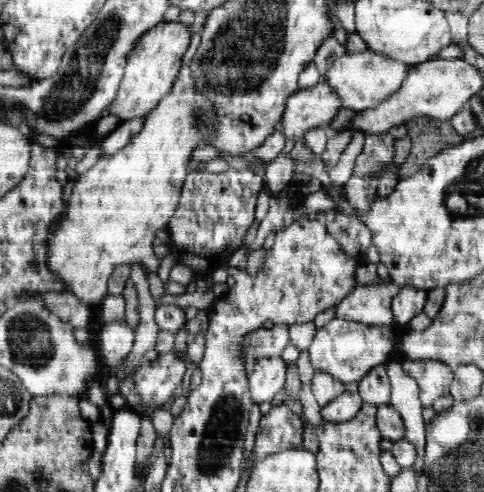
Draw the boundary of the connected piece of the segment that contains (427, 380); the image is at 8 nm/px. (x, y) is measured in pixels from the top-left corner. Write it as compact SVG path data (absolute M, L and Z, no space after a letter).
M409 361L402 363L407 375L415 378L420 391L420 401L424 407L432 406L438 396L450 394L454 373L441 361Z

